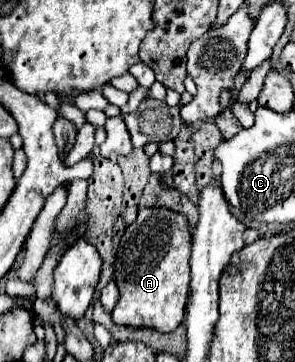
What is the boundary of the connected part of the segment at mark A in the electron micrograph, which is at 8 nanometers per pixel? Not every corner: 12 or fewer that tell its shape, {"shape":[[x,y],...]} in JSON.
{"shape":[[141,207],[115,259],[117,325],[169,333],[189,299],[191,231]]}

